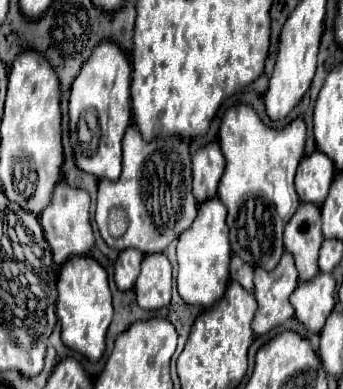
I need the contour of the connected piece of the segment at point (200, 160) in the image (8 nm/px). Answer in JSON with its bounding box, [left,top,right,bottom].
[192,140,226,202]

